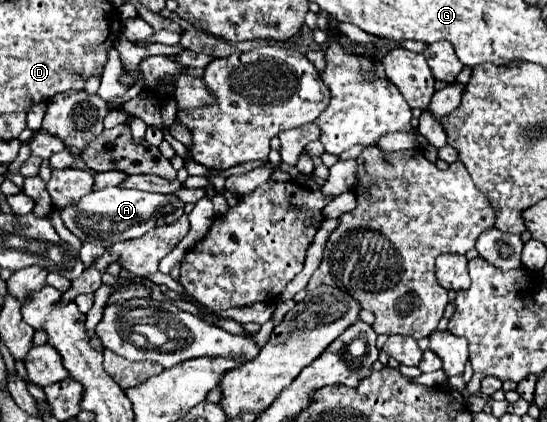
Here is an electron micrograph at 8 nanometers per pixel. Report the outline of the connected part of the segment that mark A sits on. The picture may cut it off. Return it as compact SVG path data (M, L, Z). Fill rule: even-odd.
M120 186L90 192L90 196L82 196L82 200L78 200L76 206L70 204L60 212L64 226L74 236L78 236L82 242L80 260L86 266L90 266L94 262L94 258L98 258L108 246L114 246L116 242L138 238L156 226L178 220L182 214L184 214L184 204L174 194L154 194L154 192L142 192L142 190L128 190L128 188L120 188ZM80 218L98 218L98 222L96 222L96 226L92 224L90 230L76 228Z

